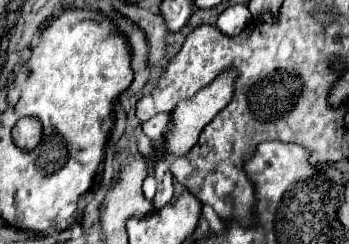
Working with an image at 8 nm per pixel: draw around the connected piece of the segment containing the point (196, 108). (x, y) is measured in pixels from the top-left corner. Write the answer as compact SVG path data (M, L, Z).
M226 71L212 81L206 89L198 91L194 101L182 101L170 113L174 119L174 129L168 133L166 151L170 155L182 155L194 141L198 141L198 133L212 121L212 117L224 109L232 97L234 87L234 71Z

